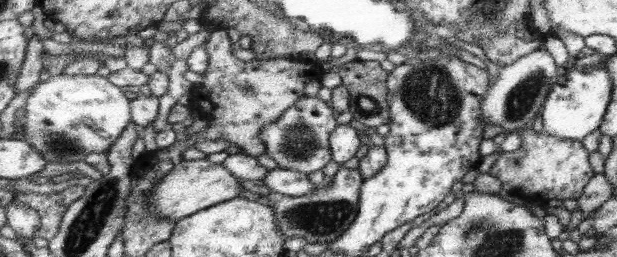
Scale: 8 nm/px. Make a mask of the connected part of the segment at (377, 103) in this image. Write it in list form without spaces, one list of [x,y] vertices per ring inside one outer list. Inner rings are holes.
[[[349,61],[334,67],[334,69],[343,78],[343,86],[351,92],[351,107],[349,111],[355,120],[365,126],[379,127],[390,122],[391,111],[389,105],[389,86],[387,85],[390,72],[385,71],[379,64],[379,61]]]

